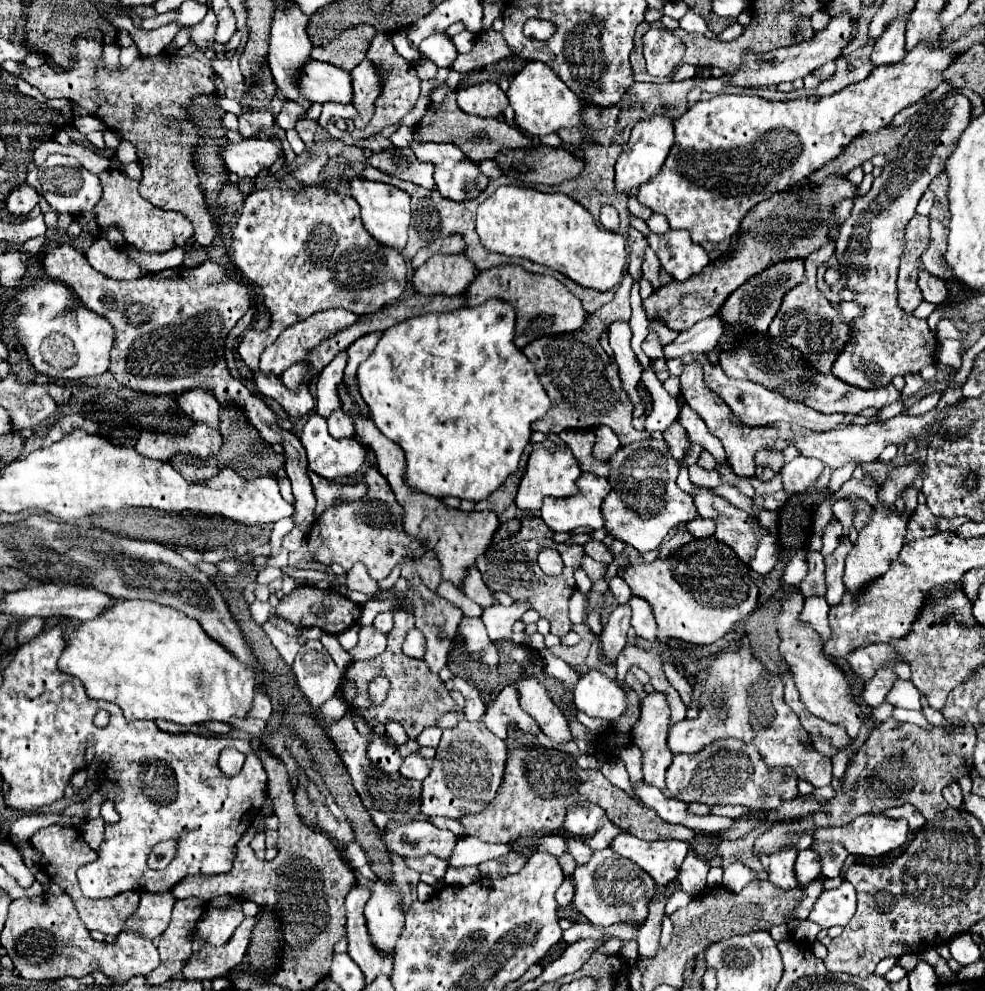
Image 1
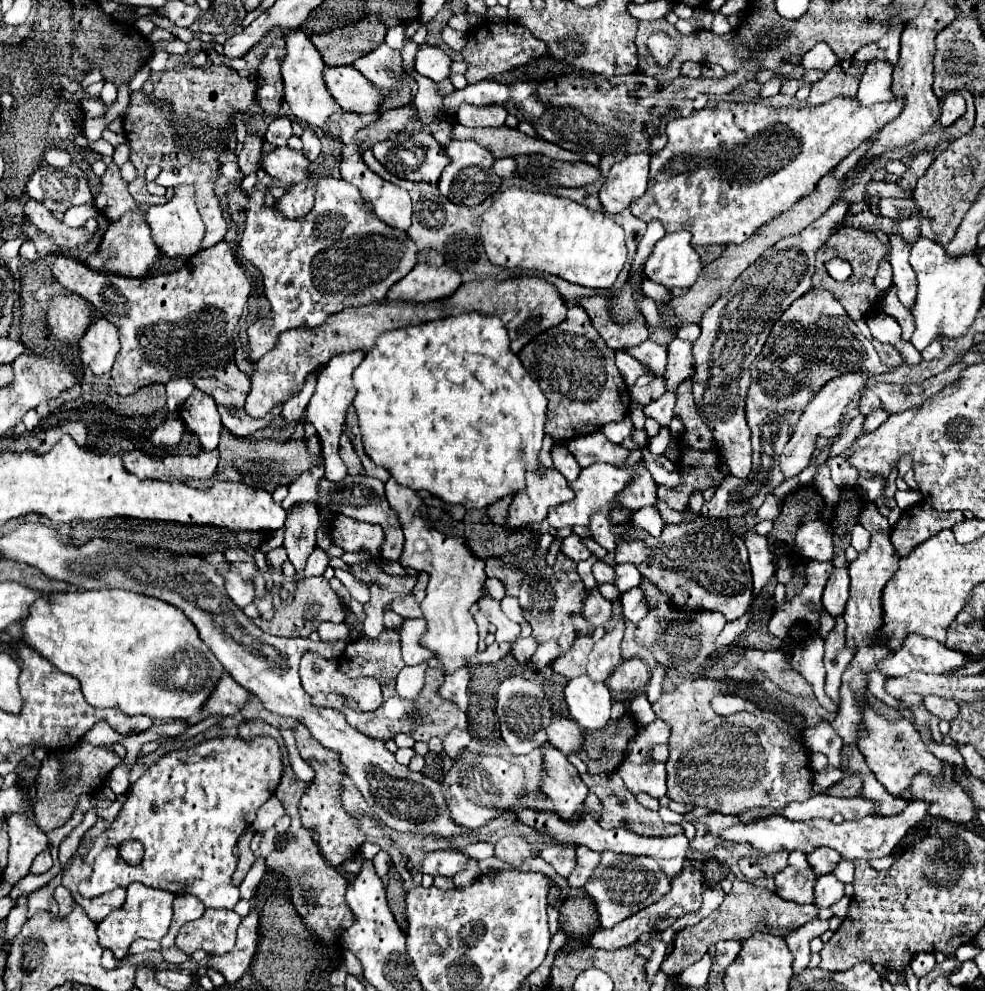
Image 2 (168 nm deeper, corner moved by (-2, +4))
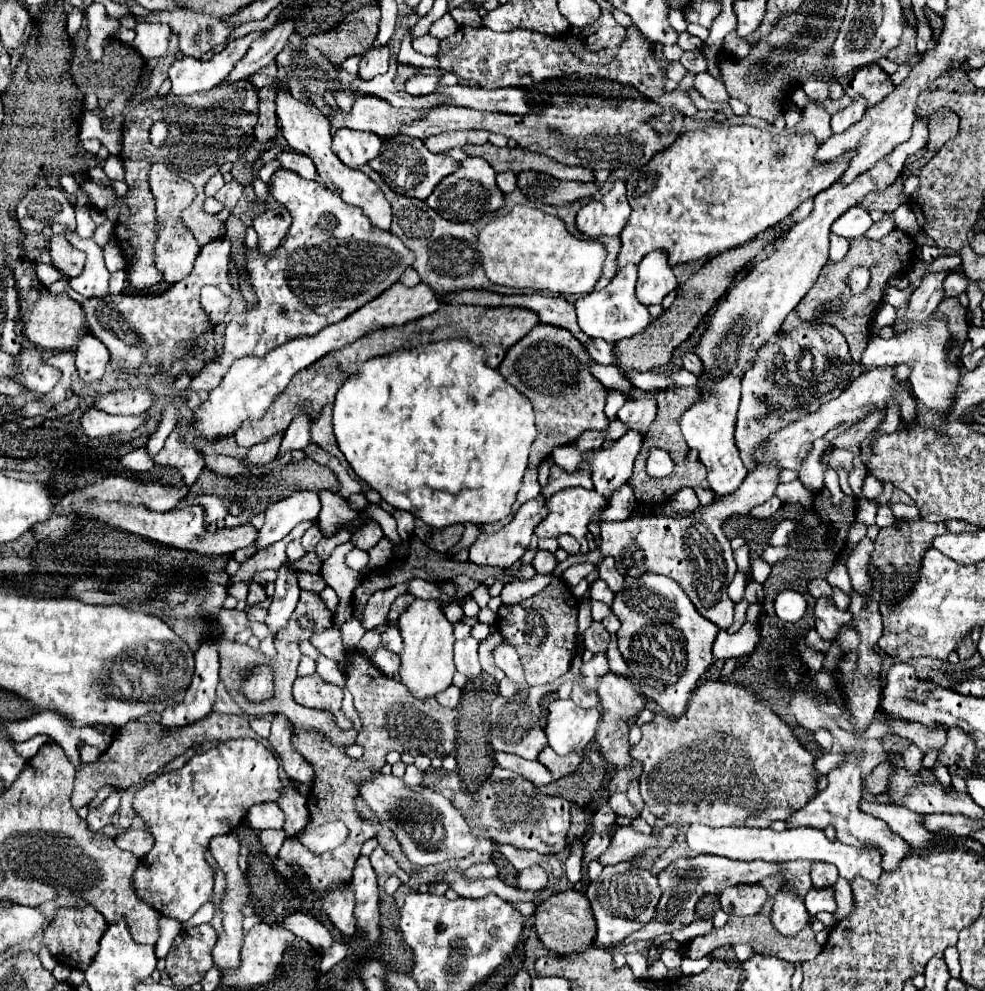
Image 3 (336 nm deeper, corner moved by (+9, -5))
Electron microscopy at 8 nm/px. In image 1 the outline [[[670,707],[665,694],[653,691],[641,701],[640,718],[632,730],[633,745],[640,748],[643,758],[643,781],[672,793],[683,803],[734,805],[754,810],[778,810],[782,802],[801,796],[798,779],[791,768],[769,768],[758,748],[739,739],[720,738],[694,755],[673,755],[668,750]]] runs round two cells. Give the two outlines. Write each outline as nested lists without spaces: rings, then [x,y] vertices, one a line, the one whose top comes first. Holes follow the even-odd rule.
[[[653,691],[648,694],[646,699],[641,701],[640,718],[632,730],[633,745],[640,748],[643,758],[643,781],[654,785],[654,787],[664,791],[666,788],[666,770],[672,762],[672,753],[668,750],[667,737],[669,734],[670,707],[667,703],[665,694]]]
[[[720,738],[709,743],[694,755],[673,755],[672,762],[666,770],[666,788],[672,793],[672,798],[683,803],[701,803],[704,805],[734,805],[748,807],[754,810],[778,810],[782,802],[791,801],[801,796],[798,789],[798,779],[791,768],[769,768],[764,764],[758,748],[739,739]]]

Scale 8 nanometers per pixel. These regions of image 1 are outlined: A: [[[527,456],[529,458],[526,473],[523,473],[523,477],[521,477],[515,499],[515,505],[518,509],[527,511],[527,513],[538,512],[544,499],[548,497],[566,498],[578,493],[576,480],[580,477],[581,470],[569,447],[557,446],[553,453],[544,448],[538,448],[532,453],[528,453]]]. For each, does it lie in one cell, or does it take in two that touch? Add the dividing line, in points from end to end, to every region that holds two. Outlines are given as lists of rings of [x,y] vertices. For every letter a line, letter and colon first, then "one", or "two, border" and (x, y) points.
A: one

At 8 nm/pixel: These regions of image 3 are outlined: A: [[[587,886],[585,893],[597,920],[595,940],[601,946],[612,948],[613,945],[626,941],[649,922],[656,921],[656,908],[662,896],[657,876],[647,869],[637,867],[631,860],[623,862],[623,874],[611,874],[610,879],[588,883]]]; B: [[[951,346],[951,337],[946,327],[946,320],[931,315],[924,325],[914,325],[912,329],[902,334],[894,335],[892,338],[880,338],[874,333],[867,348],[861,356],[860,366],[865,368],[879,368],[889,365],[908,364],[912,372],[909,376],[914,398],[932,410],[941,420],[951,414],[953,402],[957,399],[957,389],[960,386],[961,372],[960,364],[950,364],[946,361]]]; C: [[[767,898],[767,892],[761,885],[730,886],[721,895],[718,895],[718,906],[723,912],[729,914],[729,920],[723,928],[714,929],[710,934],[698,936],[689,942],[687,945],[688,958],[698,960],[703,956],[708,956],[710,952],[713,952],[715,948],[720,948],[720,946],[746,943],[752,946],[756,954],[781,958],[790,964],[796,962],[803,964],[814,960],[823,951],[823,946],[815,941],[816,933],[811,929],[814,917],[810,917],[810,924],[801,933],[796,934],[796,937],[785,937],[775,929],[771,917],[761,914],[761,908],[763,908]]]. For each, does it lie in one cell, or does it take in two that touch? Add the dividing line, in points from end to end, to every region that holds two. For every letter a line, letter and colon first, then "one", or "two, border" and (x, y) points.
A: one
B: one
C: two, border (760, 913), (743, 916), (729, 915)

